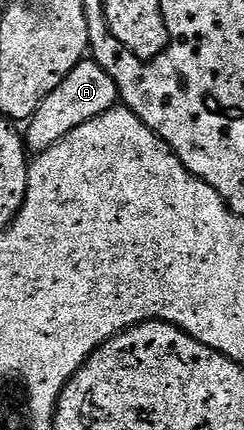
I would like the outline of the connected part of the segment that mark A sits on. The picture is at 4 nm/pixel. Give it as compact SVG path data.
M92 58L82 60L75 70L71 70L71 74L67 74L67 78L63 78L63 82L59 82L59 86L55 86L55 90L51 90L51 94L47 94L47 98L43 98L39 110L29 117L29 129L26 127L23 132L28 151L33 154L46 152L55 146L55 142L71 134L71 130L83 126L83 122L99 118L118 107L118 104L117 87L111 74L107 74L107 70L103 70L103 66L99 66Z

